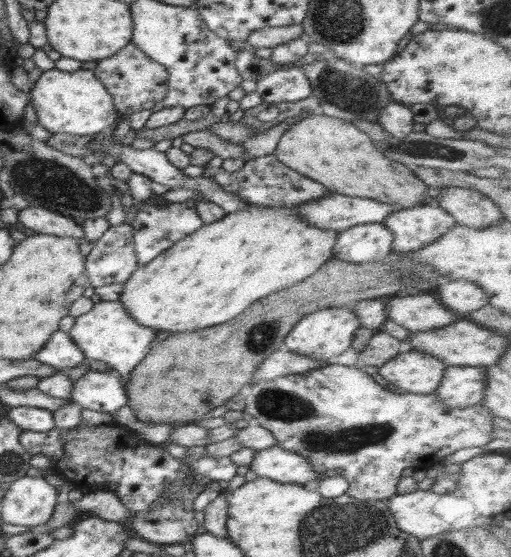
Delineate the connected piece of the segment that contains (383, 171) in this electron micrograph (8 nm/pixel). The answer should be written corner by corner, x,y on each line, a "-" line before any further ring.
310,113
293,122
279,140
276,158
332,192
372,199
401,210
423,205
424,193
429,188
415,175
413,168
387,159
354,124
324,114

